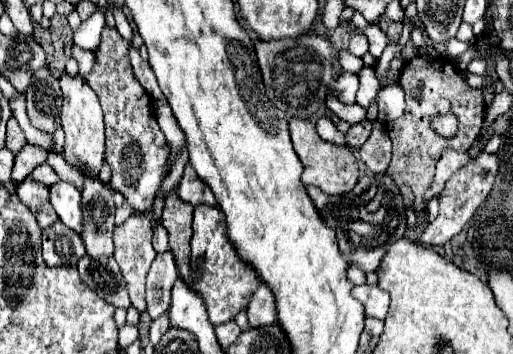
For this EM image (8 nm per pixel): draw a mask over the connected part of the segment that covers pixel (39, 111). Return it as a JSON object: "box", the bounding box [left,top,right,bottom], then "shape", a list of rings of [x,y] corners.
{"box":[26,68,62,134],"shape":[[[48,68],[36,70],[26,90],[26,106],[32,126],[52,134],[60,124],[60,104],[62,96],[58,80]]]}

